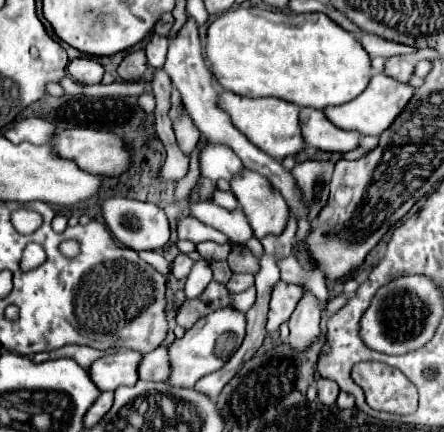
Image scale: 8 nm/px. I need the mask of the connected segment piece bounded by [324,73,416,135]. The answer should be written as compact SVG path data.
M380 73L370 79L364 93L358 95L354 101L350 101L342 107L328 107L324 113L336 127L342 127L348 131L362 131L364 135L382 135L394 123L394 119L406 109L414 91L416 89L410 83L402 83L402 81L396 81L396 79Z

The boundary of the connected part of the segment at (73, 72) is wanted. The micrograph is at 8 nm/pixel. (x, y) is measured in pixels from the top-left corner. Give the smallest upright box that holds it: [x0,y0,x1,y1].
[68,57,104,85]

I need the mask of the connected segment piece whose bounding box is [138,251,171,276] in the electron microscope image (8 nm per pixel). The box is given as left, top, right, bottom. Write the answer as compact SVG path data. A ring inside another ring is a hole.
M140 251L138 253L140 259L152 265L158 272L167 275L171 270L171 263L158 251Z

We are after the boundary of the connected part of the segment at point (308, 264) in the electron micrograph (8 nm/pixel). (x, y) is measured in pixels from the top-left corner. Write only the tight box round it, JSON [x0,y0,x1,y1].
[164,17,318,271]

